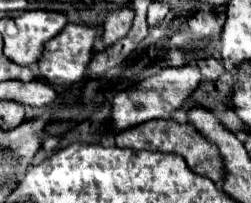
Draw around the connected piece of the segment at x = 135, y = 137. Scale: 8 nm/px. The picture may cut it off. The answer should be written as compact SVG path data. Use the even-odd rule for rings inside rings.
M152 120L152 122L144 122L140 126L134 126L134 128L128 128L128 130L122 130L120 134L116 134L116 146L120 148L130 148L130 150L156 150L156 152L174 152L178 156L182 156L188 164L188 168L194 172L194 174L200 174L200 176L206 176L210 178L212 182L220 182L220 178L224 176L224 162L220 158L220 152L218 148L208 142L206 138L202 138L194 126L186 124L186 130L184 130L184 124L178 124L178 122L172 122L172 120Z

